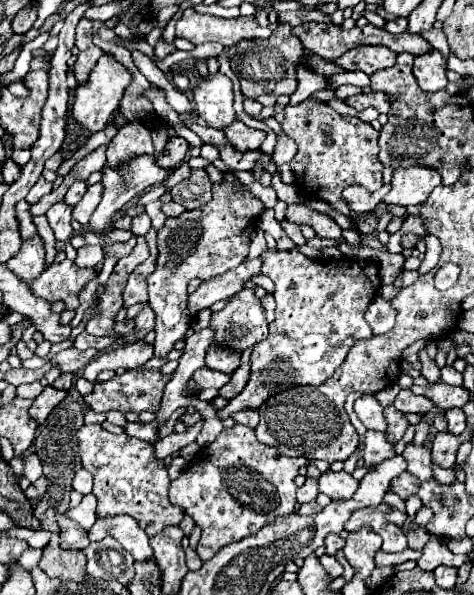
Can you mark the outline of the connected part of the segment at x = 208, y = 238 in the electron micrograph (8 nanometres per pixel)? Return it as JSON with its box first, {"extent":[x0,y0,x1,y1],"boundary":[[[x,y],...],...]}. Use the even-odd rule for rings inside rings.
{"extent":[148,172,264,358],"boundary":[[[224,172],[222,186],[212,188],[212,198],[198,210],[188,210],[178,218],[168,218],[164,228],[158,230],[158,262],[156,270],[148,276],[148,298],[156,312],[156,342],[154,356],[166,358],[174,342],[184,338],[192,318],[186,312],[188,282],[192,278],[212,278],[236,268],[248,256],[250,234],[256,228],[254,218],[264,210],[262,202],[250,192],[234,190],[234,176]]]}

